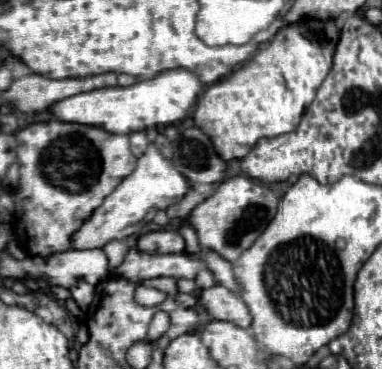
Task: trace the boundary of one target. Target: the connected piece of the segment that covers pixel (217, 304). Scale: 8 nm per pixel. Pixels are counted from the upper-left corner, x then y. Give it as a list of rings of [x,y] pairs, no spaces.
[[[212,285],[208,289],[202,289],[198,295],[198,301],[214,319],[230,321],[238,327],[250,325],[250,313],[244,301],[222,285]]]

